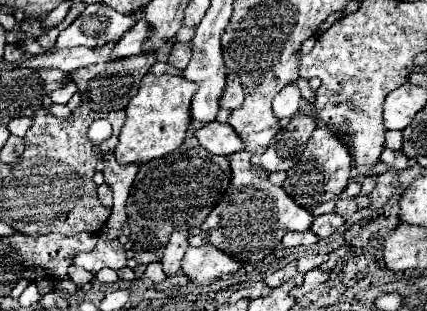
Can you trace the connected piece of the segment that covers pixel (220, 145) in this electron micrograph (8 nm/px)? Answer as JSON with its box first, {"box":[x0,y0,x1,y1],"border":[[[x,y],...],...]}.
{"box":[196,121,244,155],"border":[[[212,121],[212,123],[204,125],[202,129],[198,129],[196,137],[198,137],[200,145],[214,155],[232,155],[232,153],[244,149],[242,137],[238,137],[238,133],[234,133],[234,129],[230,125],[224,125],[218,121]]]}

